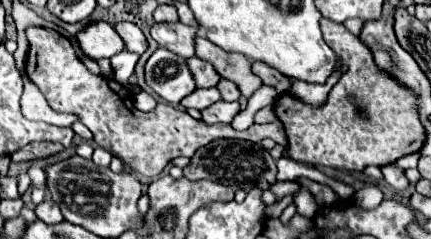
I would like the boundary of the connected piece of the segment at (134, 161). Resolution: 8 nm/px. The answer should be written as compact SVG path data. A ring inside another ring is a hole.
M28 27L26 37L30 43L28 57L26 57L26 75L32 83L38 85L42 95L46 97L48 105L58 113L74 113L78 119L92 131L96 145L110 151L114 157L124 161L130 171L140 173L144 177L158 177L160 169L172 157L192 157L198 147L206 143L226 137L226 139L244 139L252 143L260 143L264 137L274 139L280 145L286 145L286 133L280 121L268 125L252 125L246 131L236 131L232 125L226 123L200 123L198 119L190 117L186 111L176 109L168 103L158 103L158 107L150 113L138 111L134 107L134 97L126 91L126 101L118 95L122 85L104 79L102 75L92 75L84 63L76 57L70 41L54 29L44 27Z

